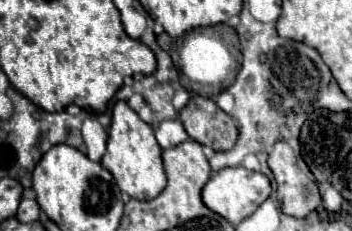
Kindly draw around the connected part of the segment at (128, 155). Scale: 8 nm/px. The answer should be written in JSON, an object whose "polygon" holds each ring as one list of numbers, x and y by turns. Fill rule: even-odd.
{"polygon":[[118,101,112,109,112,123,108,129,108,149,100,163,114,175,120,191,140,201,154,199,166,187,166,175,160,155,162,149,154,137,152,127,144,123,138,117,138,113,126,105,126,101]]}

